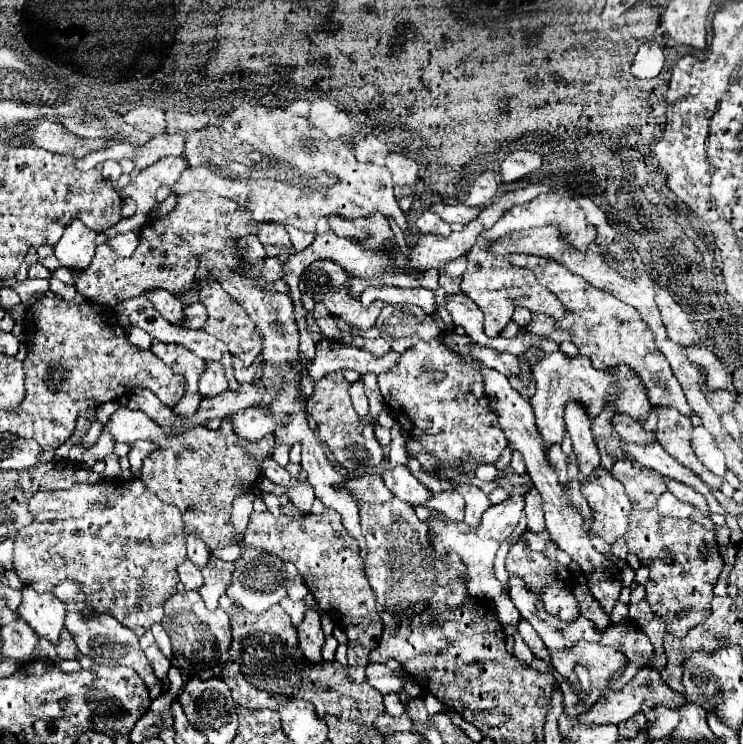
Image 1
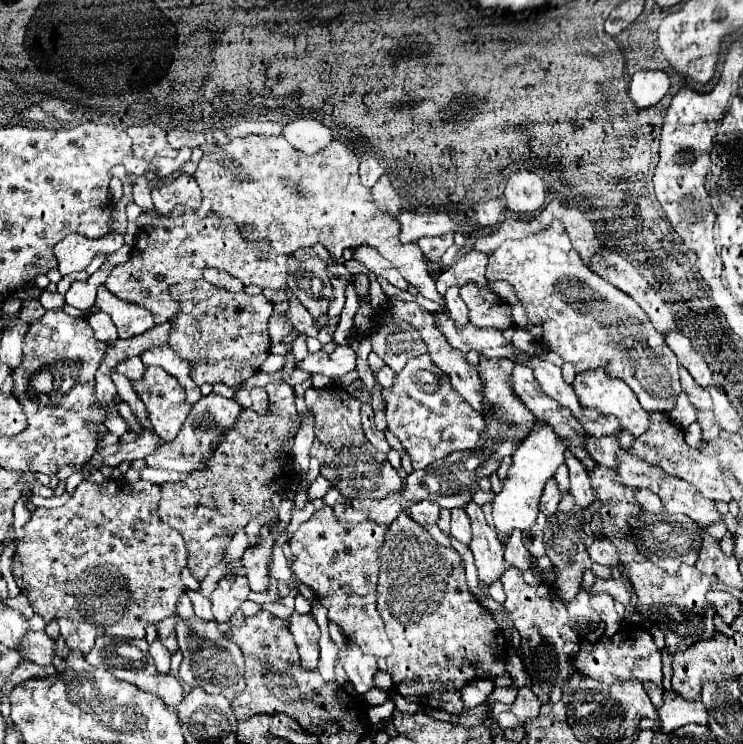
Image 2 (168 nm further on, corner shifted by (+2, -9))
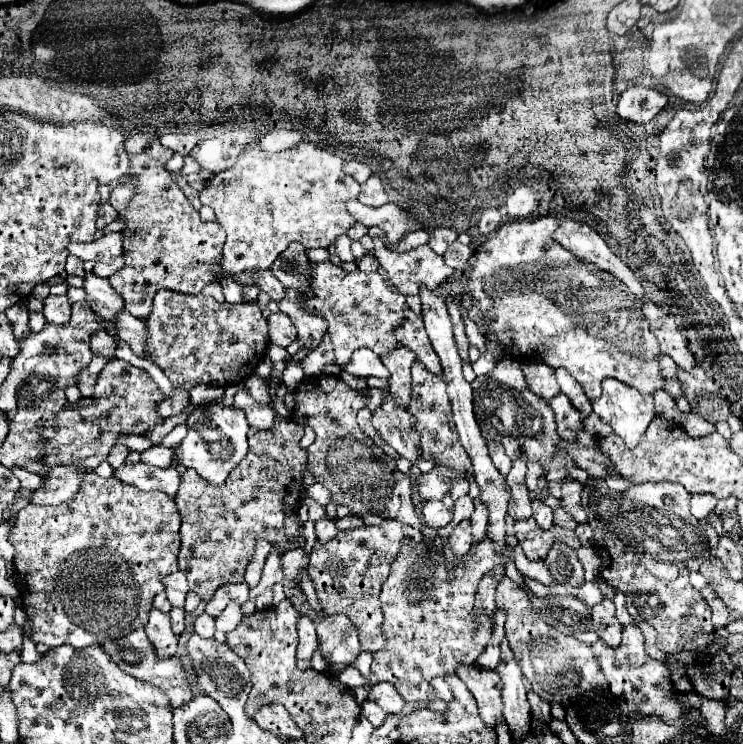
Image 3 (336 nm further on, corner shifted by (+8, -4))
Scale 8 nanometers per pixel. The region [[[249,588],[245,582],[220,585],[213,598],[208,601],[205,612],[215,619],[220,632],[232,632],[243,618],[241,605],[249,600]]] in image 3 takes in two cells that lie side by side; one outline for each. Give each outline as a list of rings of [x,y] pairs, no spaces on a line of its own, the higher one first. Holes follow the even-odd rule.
[[[245,582],[220,585],[213,598],[208,601],[205,612],[214,619],[220,617],[230,601],[244,605],[249,600],[249,588]]]
[[[230,601],[223,614],[215,619],[215,627],[220,632],[232,632],[233,629],[240,625],[242,618],[241,605]]]

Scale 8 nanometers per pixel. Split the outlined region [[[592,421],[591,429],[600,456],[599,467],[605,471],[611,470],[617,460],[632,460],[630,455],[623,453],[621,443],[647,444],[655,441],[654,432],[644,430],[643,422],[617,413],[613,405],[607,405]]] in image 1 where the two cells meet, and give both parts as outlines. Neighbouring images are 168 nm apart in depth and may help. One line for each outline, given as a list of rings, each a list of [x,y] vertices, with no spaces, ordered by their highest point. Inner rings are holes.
[[[607,405],[603,412],[600,412],[600,414],[592,420],[593,425],[591,429],[600,456],[599,467],[605,471],[611,470],[617,460],[632,460],[630,455],[623,453],[621,441],[611,427],[614,414],[617,414],[617,412],[613,408],[613,405]]]
[[[614,414],[611,427],[621,443],[647,444],[655,441],[654,432],[644,430],[643,422],[633,420],[627,414]]]

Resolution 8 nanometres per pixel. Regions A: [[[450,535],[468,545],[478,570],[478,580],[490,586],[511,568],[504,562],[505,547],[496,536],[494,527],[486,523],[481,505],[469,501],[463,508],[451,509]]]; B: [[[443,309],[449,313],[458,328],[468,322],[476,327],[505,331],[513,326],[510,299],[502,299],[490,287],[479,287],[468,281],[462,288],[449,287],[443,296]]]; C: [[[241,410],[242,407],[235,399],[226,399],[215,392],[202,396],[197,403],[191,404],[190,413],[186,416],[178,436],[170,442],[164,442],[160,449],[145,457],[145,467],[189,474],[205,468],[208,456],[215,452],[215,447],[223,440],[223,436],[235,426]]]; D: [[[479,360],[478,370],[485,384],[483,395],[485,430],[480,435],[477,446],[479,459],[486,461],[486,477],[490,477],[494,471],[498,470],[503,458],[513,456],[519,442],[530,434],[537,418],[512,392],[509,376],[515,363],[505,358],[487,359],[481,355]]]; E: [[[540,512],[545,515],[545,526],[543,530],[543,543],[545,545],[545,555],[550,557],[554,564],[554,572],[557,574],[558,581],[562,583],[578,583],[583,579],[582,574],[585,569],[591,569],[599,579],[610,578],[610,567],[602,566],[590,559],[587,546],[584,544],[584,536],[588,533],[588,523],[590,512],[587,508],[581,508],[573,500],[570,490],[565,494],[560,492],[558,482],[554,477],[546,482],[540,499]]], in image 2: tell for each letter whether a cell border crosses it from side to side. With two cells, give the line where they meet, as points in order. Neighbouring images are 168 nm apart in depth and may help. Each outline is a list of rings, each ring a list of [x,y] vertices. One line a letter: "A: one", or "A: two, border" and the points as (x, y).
A: two, border (463, 507), (470, 522), (471, 535), (469, 544)
B: two, border (459, 288), (459, 295), (466, 305), (469, 321)
C: one
D: one
E: two, border (563, 494), (554, 512), (546, 518)

